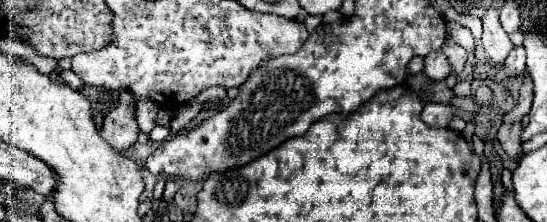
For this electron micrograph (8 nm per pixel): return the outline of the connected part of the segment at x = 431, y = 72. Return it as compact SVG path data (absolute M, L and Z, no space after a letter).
M435 51L435 53L429 53L425 57L425 69L423 71L427 73L429 79L441 81L441 79L447 79L453 73L453 67L449 65L443 51Z

